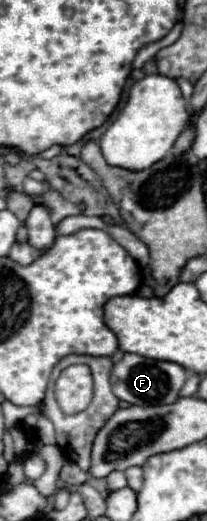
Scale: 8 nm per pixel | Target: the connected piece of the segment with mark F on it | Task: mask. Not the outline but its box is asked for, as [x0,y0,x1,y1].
[112,354,186,406]

